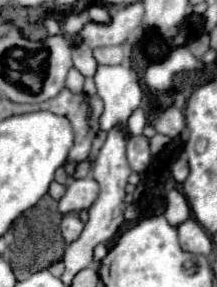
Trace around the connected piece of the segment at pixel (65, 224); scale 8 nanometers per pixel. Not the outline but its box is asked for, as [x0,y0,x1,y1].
[61,216,83,244]

